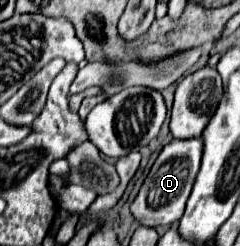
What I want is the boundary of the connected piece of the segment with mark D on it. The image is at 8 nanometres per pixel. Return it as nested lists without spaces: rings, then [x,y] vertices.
[[[191,138],[191,140],[171,140],[161,154],[157,156],[151,172],[147,174],[137,198],[131,204],[131,214],[141,226],[169,226],[175,224],[183,212],[185,212],[185,202],[191,194],[199,162],[201,162],[201,152],[203,152],[203,140],[201,138]]]

